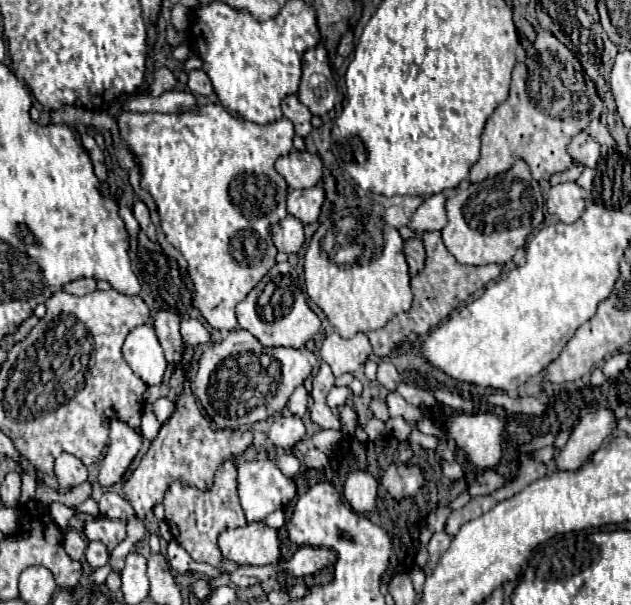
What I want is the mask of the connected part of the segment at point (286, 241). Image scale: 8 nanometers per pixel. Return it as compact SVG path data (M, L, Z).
M288 215L286 219L278 221L274 227L272 227L272 241L276 245L278 251L284 251L284 253L298 253L300 247L304 245L304 229L302 229L302 223Z

